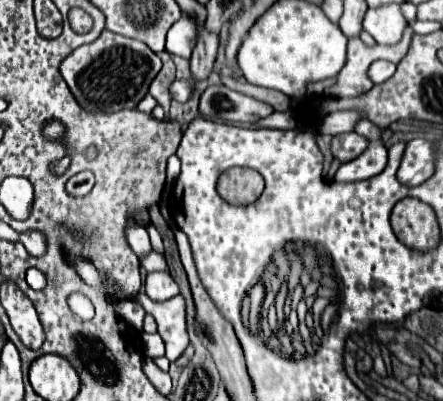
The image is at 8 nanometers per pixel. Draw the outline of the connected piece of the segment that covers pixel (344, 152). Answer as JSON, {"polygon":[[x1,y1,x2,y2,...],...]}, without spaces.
{"polygon":[[342,133,342,135,336,135,332,139,332,153,336,159,340,159,342,163,346,161,352,161,354,157,358,157,364,149,368,147,368,139,364,139,362,135,358,133]]}

